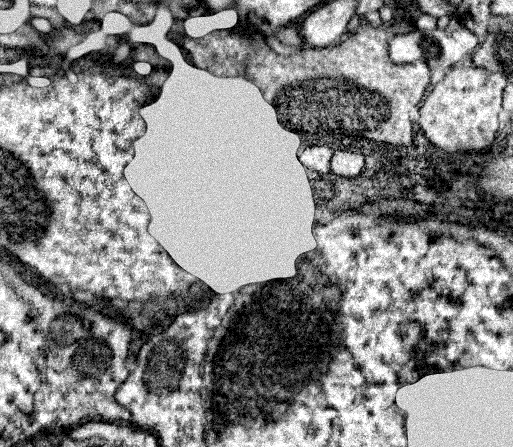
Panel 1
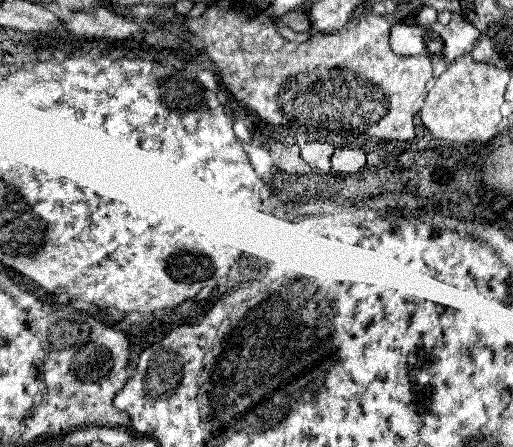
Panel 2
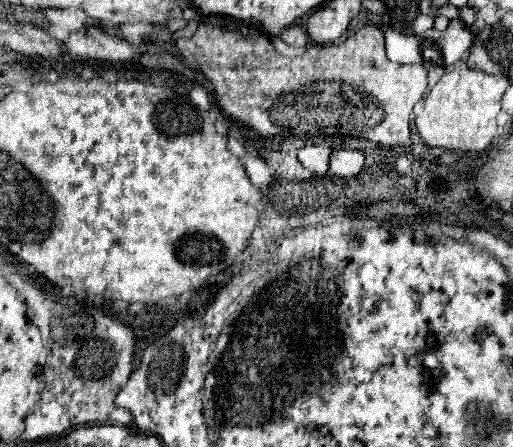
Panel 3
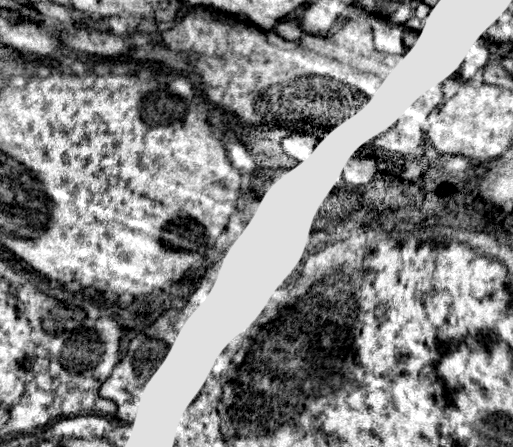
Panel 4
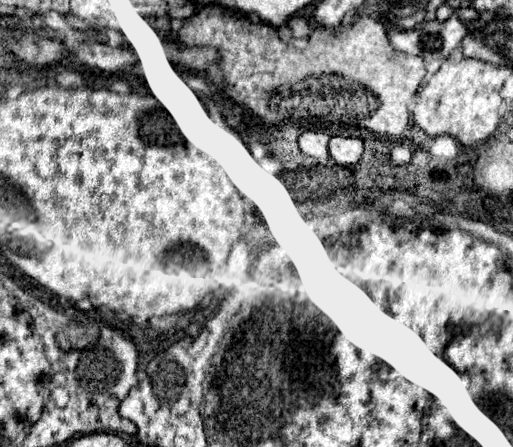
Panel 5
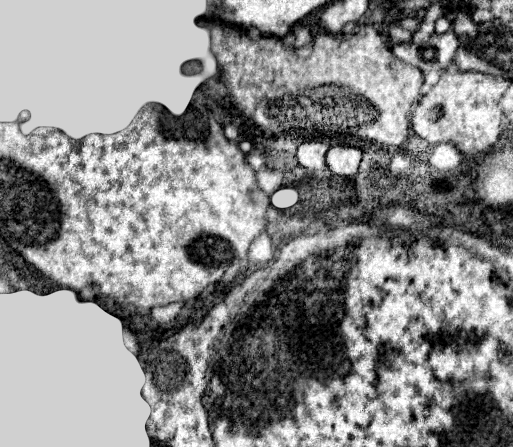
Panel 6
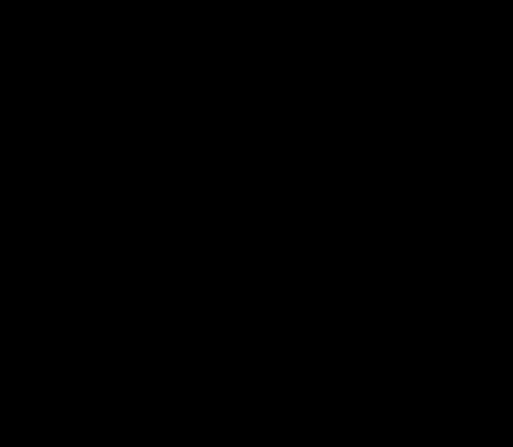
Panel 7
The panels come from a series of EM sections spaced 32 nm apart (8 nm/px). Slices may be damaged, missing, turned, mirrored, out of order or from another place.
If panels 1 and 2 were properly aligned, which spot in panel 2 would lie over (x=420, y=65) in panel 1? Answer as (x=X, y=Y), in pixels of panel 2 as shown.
(x=423, y=58)

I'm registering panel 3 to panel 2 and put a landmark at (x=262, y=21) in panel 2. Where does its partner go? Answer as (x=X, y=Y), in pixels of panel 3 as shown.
(x=255, y=38)

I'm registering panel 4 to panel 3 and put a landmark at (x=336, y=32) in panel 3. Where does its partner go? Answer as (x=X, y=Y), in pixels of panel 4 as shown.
(x=326, y=25)

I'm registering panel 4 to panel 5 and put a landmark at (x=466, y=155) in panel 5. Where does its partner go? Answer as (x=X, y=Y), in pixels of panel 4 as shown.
(x=475, y=170)

